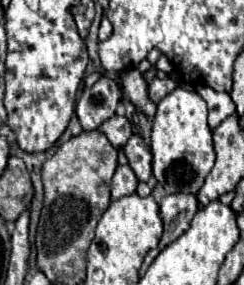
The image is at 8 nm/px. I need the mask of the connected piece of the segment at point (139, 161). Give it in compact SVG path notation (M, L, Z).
M135 133L127 145L123 147L131 169L135 171L139 181L149 181L151 177L151 151L147 147L147 143L143 141L141 133Z

